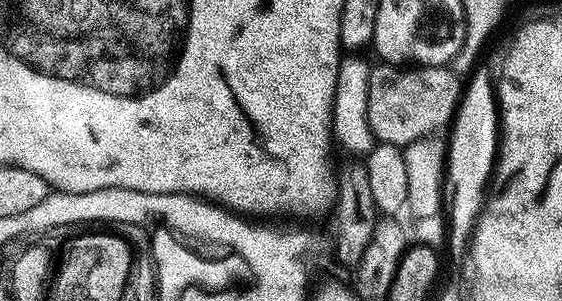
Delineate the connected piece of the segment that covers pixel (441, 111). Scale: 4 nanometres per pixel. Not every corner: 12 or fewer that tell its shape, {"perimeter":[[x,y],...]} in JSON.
{"perimeter":[[449,67],[369,71],[378,142],[406,147],[454,120],[463,85]]}

